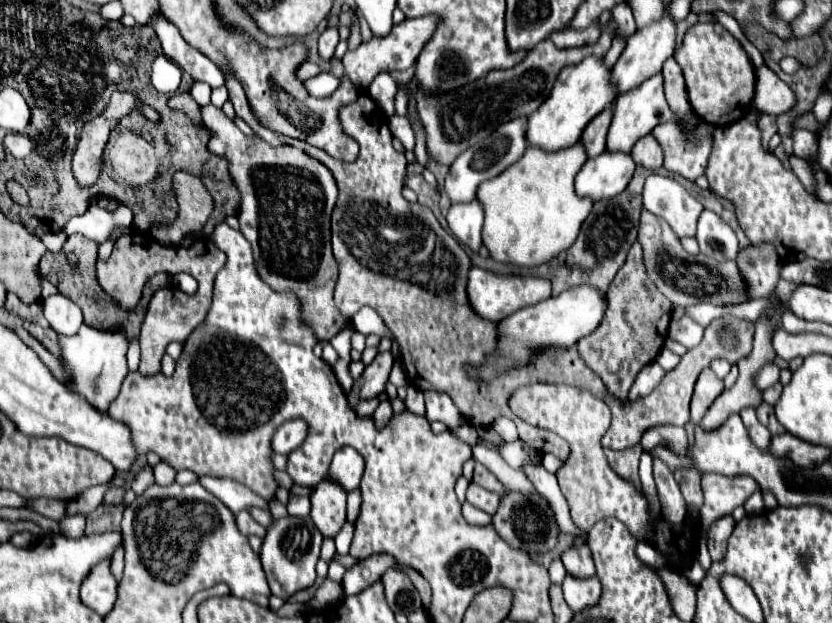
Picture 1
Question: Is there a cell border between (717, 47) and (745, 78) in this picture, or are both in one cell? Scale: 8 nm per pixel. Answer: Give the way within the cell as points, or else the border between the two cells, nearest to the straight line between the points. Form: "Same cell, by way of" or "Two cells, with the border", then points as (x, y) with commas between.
Same cell, by way of (745, 70)

